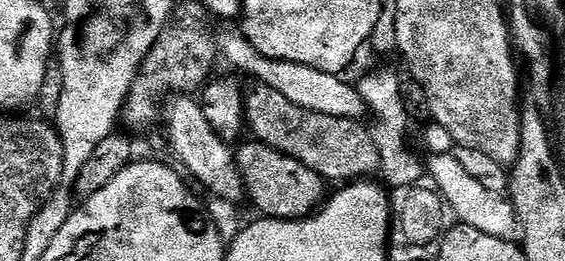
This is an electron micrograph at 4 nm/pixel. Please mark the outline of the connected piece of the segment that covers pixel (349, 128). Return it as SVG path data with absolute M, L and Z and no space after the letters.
M259 84L253 87L253 90L249 94L247 92L244 98L243 108L247 133L252 133L249 135L255 141L298 160L298 164L306 164L306 168L310 168L328 184L332 182L351 184L357 180L368 180L379 171L378 149L375 148L374 141L371 139L369 127L363 121L342 116L322 116L322 112L310 112L306 108L298 108L298 104L290 104L290 100L286 100L282 92L274 92L274 88Z

